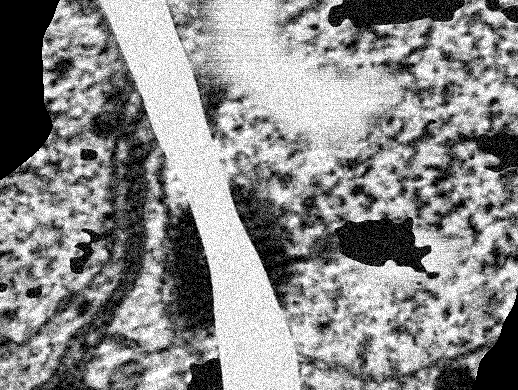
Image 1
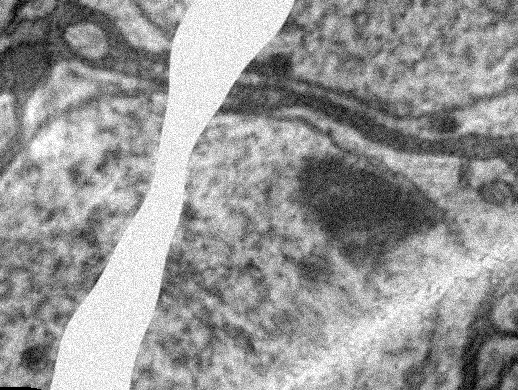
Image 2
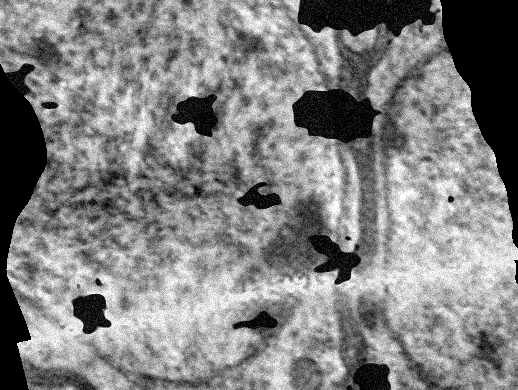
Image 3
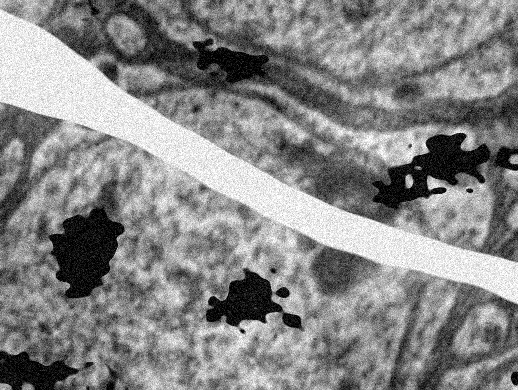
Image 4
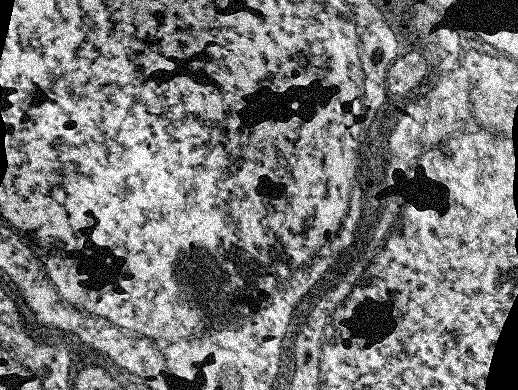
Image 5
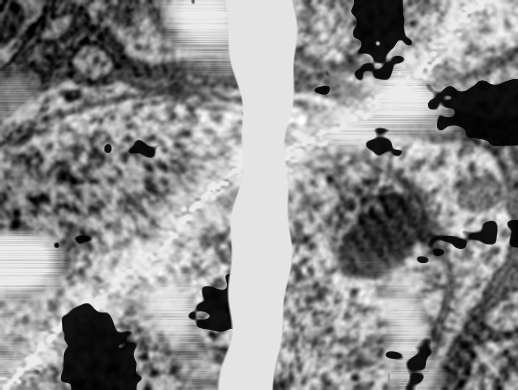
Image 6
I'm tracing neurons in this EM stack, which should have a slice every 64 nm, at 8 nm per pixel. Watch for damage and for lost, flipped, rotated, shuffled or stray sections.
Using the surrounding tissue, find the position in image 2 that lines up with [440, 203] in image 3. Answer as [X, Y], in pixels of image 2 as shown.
[344, 37]

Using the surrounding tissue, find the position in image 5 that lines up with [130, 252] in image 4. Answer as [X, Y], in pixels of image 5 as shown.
[258, 75]

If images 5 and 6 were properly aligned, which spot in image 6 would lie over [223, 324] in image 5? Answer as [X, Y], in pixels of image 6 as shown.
[420, 213]

